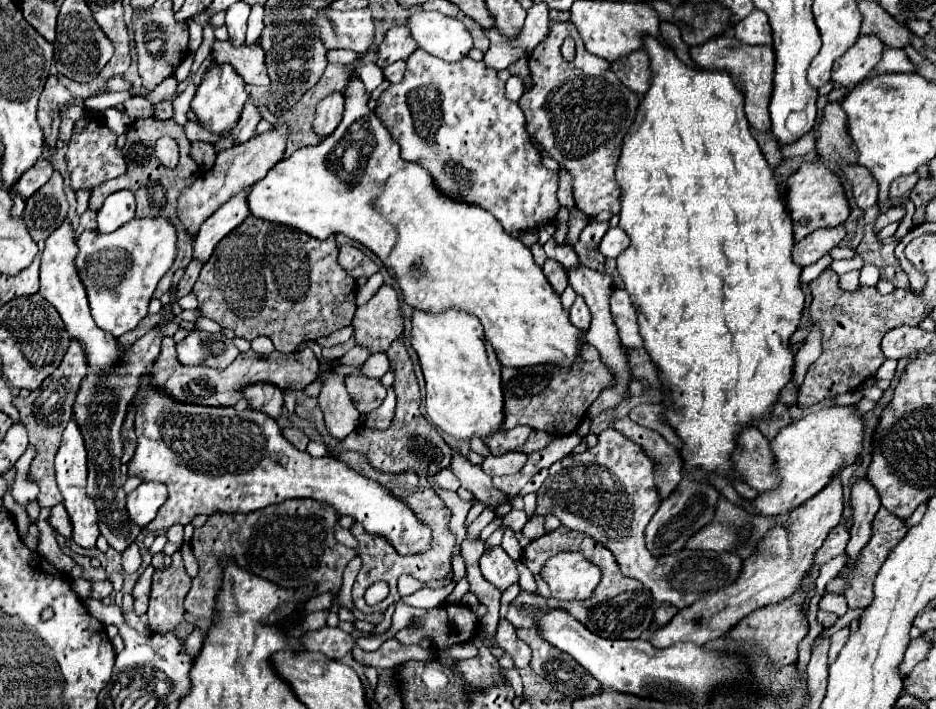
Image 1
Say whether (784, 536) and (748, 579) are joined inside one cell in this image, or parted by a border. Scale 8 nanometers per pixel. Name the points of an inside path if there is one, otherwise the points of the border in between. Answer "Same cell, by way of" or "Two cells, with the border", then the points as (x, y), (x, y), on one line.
Same cell, by way of (766, 574)

